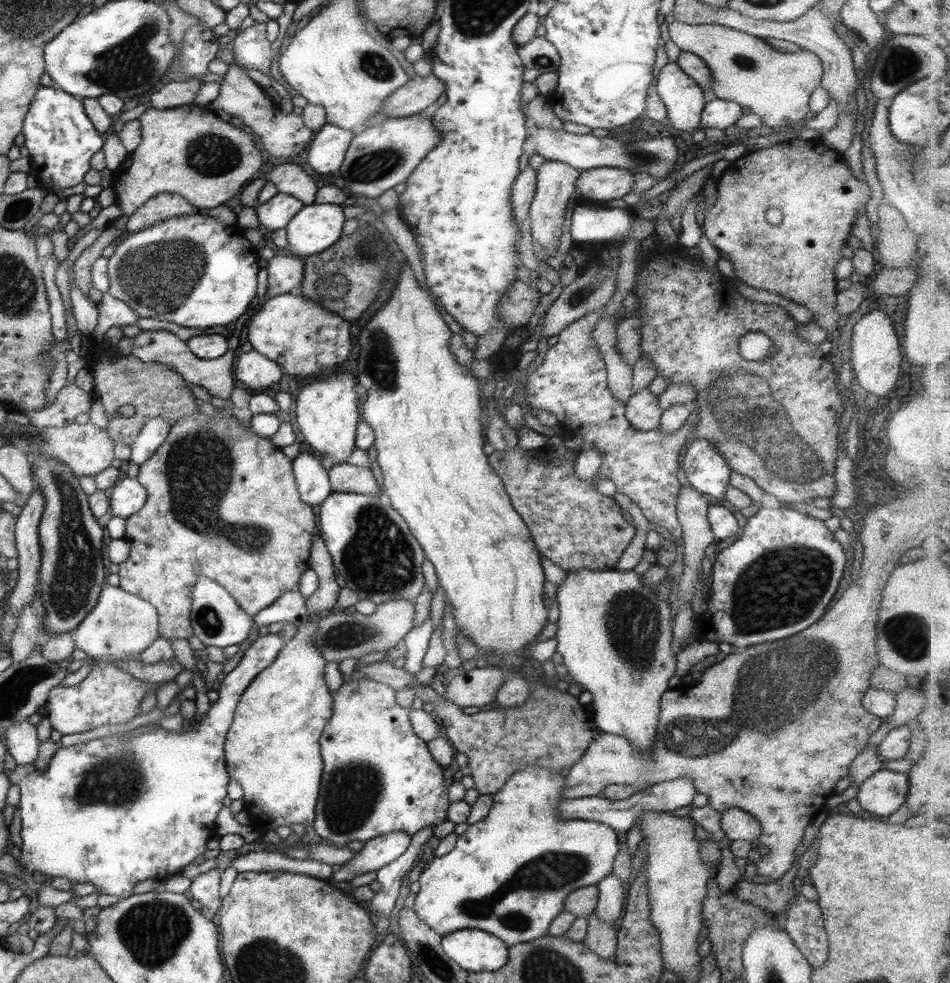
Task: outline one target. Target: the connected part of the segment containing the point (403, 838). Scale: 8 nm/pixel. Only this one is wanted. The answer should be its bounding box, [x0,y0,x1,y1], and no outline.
[332,832,412,881]

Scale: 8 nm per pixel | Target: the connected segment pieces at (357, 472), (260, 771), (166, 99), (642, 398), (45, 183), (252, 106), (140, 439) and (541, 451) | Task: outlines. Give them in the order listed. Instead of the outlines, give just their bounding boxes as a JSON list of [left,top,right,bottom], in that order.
[[329,463,378,495],[224,614,334,833],[150,80,204,110],[625,387,662,431],[21,86,105,192],[208,63,316,161],[130,416,170,465],[488,444,637,572]]

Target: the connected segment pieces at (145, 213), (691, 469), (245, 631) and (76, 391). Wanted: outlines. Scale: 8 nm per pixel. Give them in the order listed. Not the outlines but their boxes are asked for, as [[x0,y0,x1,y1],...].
[[126,193,200,234],[683,439,730,498],[189,575,253,649],[24,382,92,428]]

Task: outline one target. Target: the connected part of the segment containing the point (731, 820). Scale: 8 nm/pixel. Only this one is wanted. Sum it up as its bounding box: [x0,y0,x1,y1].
[721,808,762,845]

